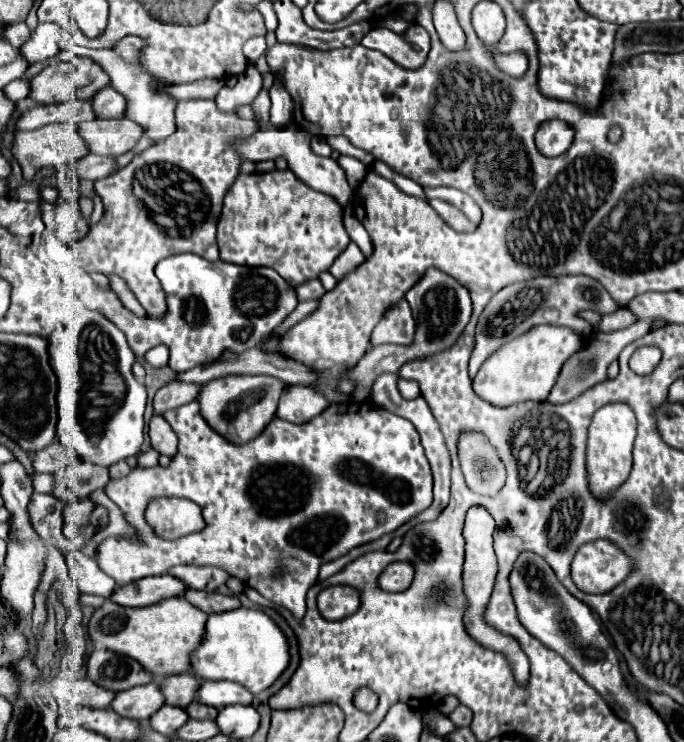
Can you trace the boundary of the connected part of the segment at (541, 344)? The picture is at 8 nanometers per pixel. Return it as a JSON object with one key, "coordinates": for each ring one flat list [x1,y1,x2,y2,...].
{"coordinates":[[536,325,520,337,504,343,496,353,490,355,490,359,484,361,474,379,474,391,480,399,492,403,494,407,510,407,522,401,546,401,562,365,586,345,588,339,574,333,570,327]]}

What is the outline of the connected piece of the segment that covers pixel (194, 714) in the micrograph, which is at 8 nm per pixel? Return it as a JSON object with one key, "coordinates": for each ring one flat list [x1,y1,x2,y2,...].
{"coordinates":[[194,701,192,705,188,705,186,711,188,711,188,715,190,715,192,719,216,719,216,715,218,715,218,709,216,709,216,707,204,705,204,703,200,703,200,701]]}

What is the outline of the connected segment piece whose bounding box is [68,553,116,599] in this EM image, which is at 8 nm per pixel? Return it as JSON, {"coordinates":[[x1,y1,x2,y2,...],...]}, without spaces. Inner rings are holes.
{"coordinates":[[76,553,72,557,72,565,68,563,68,569,70,569,72,581,80,587,82,593,100,595,104,599,110,599,110,595,116,589,116,581,110,575,104,575,104,571,98,567,98,563,84,553]]}

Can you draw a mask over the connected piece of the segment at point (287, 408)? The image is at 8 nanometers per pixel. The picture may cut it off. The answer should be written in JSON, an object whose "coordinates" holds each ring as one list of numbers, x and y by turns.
{"coordinates":[[288,385,280,397,278,417,290,423,304,423,320,415,328,407,328,399,304,385]]}

